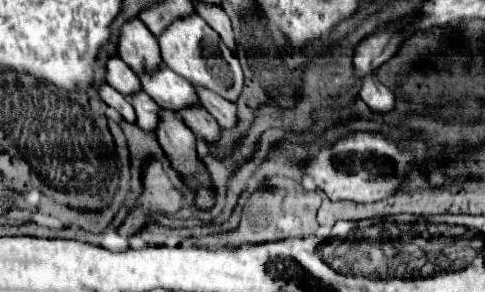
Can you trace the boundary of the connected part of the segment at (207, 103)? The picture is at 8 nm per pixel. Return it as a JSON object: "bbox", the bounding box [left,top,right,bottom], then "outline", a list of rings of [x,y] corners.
{"bbox":[195,88,237,128],"outline":[[[195,88],[199,102],[207,108],[207,112],[211,112],[211,116],[215,116],[215,120],[219,122],[221,128],[233,128],[237,122],[237,114],[235,114],[235,104],[231,104],[229,100],[223,100],[223,96],[215,96],[215,92],[209,92],[209,88]]]}

